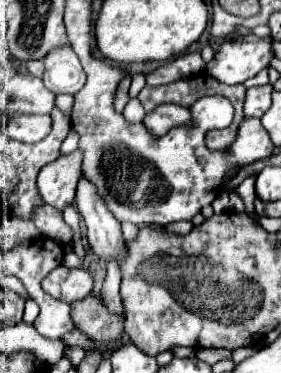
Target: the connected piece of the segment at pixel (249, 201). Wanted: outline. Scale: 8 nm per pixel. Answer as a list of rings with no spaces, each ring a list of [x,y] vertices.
[[[251,174],[251,176],[247,176],[237,186],[237,192],[239,192],[239,196],[245,202],[245,210],[251,210],[253,208],[253,200],[255,200],[255,178],[257,178],[257,174]]]

